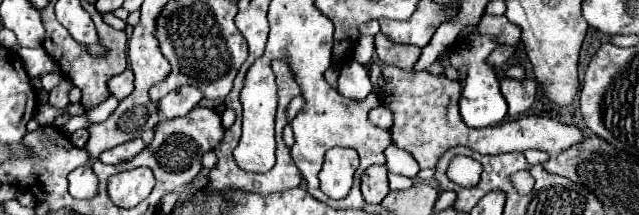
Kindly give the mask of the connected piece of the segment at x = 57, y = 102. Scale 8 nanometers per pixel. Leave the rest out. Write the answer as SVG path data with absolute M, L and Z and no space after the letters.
M63 78L63 82L61 82L57 88L53 88L53 90L49 92L49 106L51 106L51 108L57 108L57 110L65 108L65 106L69 104L67 92L69 92L71 86L73 86L73 84L71 84L67 78Z

